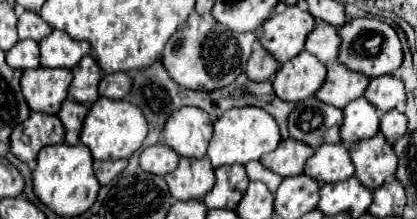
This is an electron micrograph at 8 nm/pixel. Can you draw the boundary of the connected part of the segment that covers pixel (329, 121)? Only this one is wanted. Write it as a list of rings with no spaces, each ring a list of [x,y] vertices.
[[[308,97],[294,105],[288,117],[288,133],[292,139],[316,149],[322,143],[340,143],[340,121],[342,109]]]

